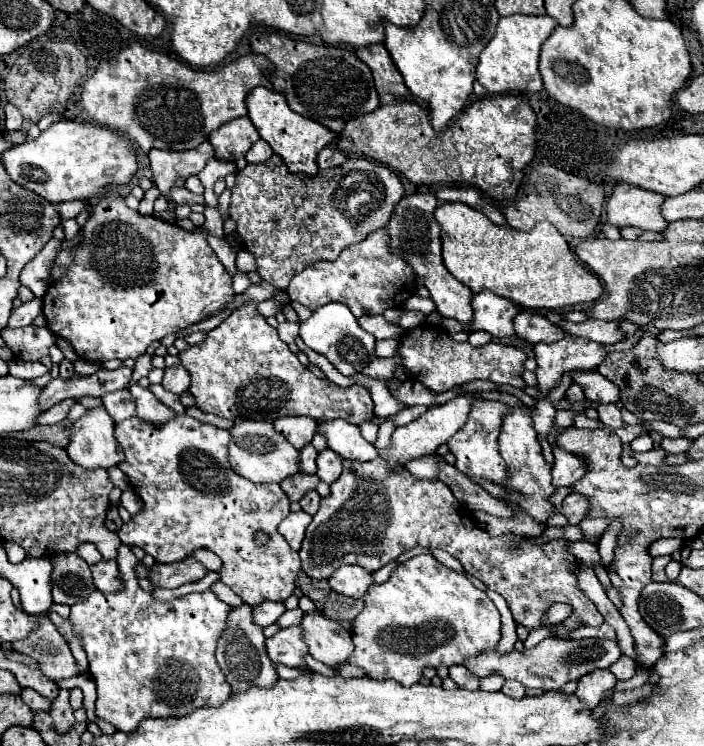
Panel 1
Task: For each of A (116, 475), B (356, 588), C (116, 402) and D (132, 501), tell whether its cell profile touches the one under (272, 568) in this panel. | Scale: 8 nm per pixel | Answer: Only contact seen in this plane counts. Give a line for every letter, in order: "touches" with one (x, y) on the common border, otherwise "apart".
A: touches (125, 476)
B: apart
C: touches (125, 419)
D: touches (139, 498)

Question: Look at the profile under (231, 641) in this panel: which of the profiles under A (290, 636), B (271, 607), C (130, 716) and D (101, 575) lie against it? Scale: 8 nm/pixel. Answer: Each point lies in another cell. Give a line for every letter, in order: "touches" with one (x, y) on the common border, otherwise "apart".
A: touches (267, 653)
B: touches (253, 621)
C: touches (215, 655)
D: apart

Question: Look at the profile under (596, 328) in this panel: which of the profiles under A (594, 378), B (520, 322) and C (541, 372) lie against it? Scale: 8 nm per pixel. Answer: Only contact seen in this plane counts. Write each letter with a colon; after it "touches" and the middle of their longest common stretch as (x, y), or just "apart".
A: apart
B: touches (562, 328)
C: touches (586, 338)

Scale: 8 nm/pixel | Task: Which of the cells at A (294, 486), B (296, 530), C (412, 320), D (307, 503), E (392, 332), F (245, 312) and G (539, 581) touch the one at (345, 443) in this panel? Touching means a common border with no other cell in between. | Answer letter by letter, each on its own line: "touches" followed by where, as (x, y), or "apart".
A: apart
B: apart
C: apart
D: apart
E: apart
F: touches (341, 418)
G: touches (361, 461)

